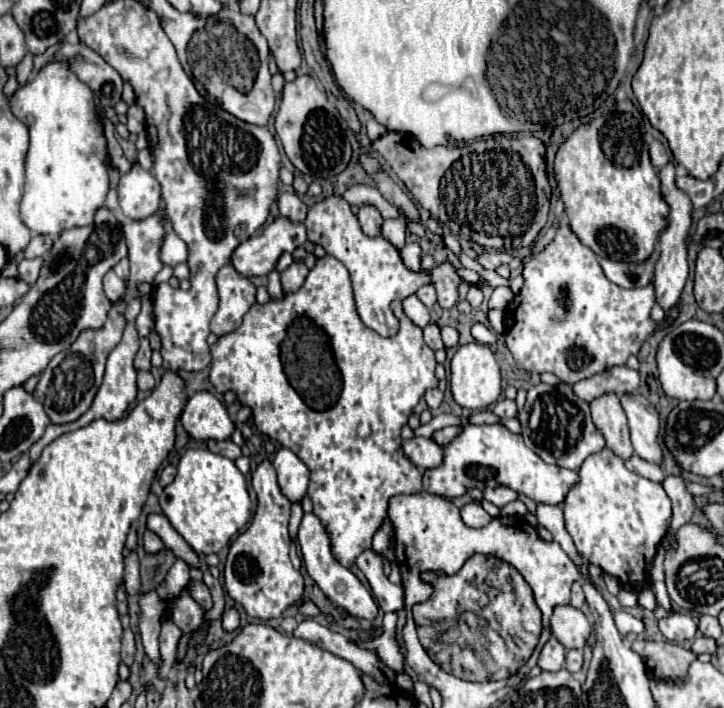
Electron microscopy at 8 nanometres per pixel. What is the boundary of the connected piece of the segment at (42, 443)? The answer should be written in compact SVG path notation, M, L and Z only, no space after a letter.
M128 323L126 329L124 329L124 335L122 335L122 341L114 347L114 351L112 351L110 357L108 357L104 383L102 383L102 387L98 389L92 407L90 407L78 421L74 421L74 423L50 425L50 427L46 429L46 433L42 435L42 439L38 439L38 441L30 447L30 451L28 451L28 457L32 459L32 463L40 457L42 449L44 449L48 443L52 443L56 437L60 437L60 435L64 435L64 433L70 433L70 431L76 431L76 429L80 429L80 427L84 427L84 425L92 423L94 419L100 419L100 417L106 419L106 421L116 421L116 419L120 419L120 417L124 415L124 411L128 409L128 405L136 399L136 369L134 369L134 365L132 365L136 351L138 351L138 333L136 333L134 323Z

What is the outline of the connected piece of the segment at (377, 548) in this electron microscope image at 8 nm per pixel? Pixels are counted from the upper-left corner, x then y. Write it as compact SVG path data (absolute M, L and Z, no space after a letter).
M386 519L380 527L380 531L376 533L374 541L372 541L372 551L382 555L384 559L388 559L388 563L394 563L394 551L390 549L390 537L392 537L392 525Z

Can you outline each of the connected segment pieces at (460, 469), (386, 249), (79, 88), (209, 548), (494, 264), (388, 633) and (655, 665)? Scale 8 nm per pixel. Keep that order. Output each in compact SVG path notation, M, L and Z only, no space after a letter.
M468 425L458 437L454 437L446 447L442 447L444 459L436 469L424 471L424 491L456 499L464 493L476 489L494 489L498 485L510 487L516 493L524 493L536 503L560 505L568 489L578 481L578 473L562 469L558 465L544 463L532 449L528 449L520 435L510 433L504 425Z
M330 195L320 201L316 201L308 217L304 221L304 227L308 231L308 239L314 245L322 245L328 255L336 257L346 265L352 277L354 287L354 299L358 307L358 315L364 321L366 327L374 329L382 337L392 337L398 333L398 319L394 317L390 303L392 299L404 299L412 293L416 293L424 283L430 283L430 277L426 273L414 273L404 267L398 249L386 241L384 237L366 237L360 231L356 215L350 211L350 205L340 195Z
M50 61L8 97L8 105L30 131L26 185L20 203L24 225L40 235L92 225L94 213L108 195L108 143L90 87L78 81L68 61Z
M188 449L174 481L160 495L162 513L196 553L218 553L250 521L250 497L244 475L234 461L208 449Z
M490 251L490 253L480 255L480 265L486 269L498 269L500 265L508 264L510 261L512 261L512 255L504 253L504 251Z
M385 613L382 626L383 633L370 641L358 643L358 645L369 651L376 652L376 655L380 657L380 661L382 661L384 665L388 665L390 669L394 669L394 671L398 671L398 673L400 673L400 671L402 671L402 667L404 667L405 656L404 653L400 651L395 638L396 625L396 613Z
M636 639L632 649L644 659L650 677L662 679L662 675L686 675L692 659L696 655L690 649L684 649L670 641L650 641L650 639Z

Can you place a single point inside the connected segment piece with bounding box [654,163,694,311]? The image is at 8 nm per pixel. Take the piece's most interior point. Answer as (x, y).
(672, 266)

